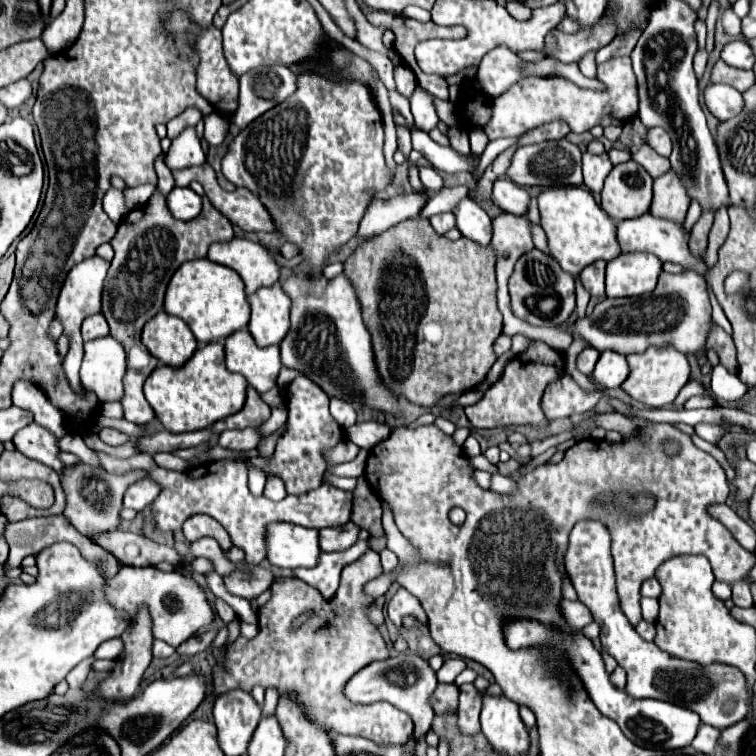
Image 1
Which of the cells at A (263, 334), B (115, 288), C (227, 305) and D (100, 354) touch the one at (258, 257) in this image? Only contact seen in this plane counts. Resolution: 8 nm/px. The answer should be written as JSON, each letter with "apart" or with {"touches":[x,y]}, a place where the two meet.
{"A":{"touches":[262,287]},"B":{"touches":[217,241]},"C":{"touches":[232,269]},"D":"apart"}

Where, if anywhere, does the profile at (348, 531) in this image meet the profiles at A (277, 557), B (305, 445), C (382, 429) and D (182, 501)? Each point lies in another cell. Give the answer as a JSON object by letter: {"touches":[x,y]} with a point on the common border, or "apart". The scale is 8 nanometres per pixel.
{"A":{"touches":[318,542]},"B":"apart","C":"apart","D":{"touches":[334,526]}}

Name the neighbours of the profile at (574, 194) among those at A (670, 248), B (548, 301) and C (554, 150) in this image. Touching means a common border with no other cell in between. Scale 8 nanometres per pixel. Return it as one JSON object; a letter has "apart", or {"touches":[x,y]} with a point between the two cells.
{"A":{"touches":[616,238]},"B":{"touches":[560,265]},"C":{"touches":[565,185]}}

